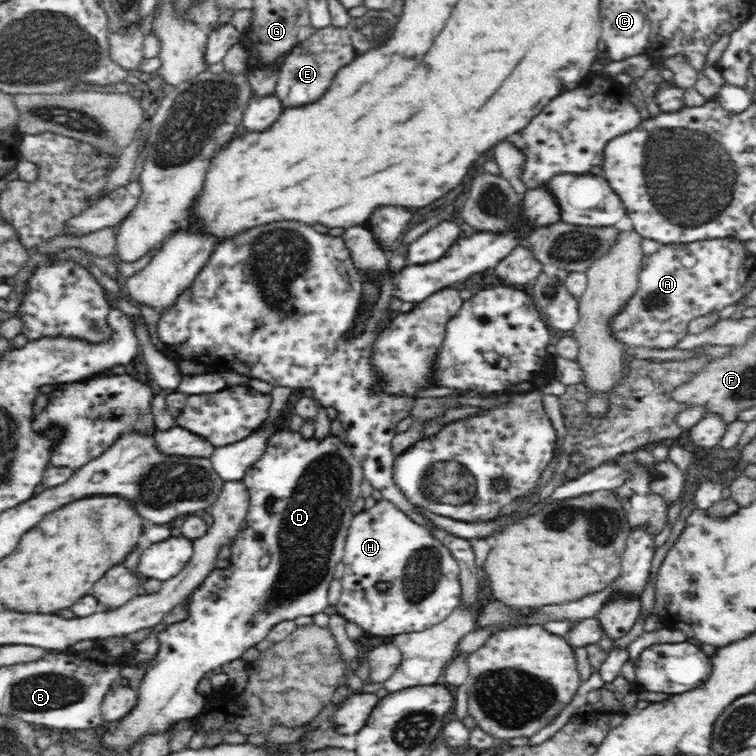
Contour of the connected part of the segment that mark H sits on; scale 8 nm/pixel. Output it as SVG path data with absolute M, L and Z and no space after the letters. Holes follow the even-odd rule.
M382 499L376 502L370 510L363 510L353 516L346 535L345 553L341 561L344 563L344 573L340 579L342 590L340 600L336 604L337 614L342 615L347 621L355 622L360 628L363 628L365 634L393 637L397 634L421 631L446 620L446 617L450 616L454 608L461 603L461 568L458 566L457 560L452 556L449 548L443 545L442 541L438 540L430 532L429 528L426 528L425 525L418 524L408 514L401 512L392 501ZM380 581L390 584L390 588L388 590L377 590L375 584Z

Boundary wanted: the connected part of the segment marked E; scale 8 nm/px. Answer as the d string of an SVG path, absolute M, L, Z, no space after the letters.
M328 26L320 28L305 41L299 42L280 64L275 95L283 108L316 102L332 84L336 72L354 60L355 48L347 29Z

